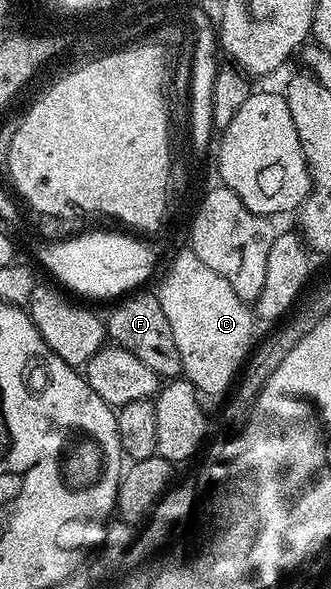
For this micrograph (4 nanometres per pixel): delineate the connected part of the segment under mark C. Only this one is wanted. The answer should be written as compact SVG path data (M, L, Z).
M182 247L182 252L173 256L161 285L155 288L159 298L159 306L163 306L163 314L167 322L171 322L171 334L175 334L175 346L179 346L179 358L184 379L192 382L202 397L221 396L234 387L243 365L249 359L249 353L255 347L253 340L253 324L255 325L255 312L246 301L231 290L231 286L220 274L209 267L196 256L192 248Z

